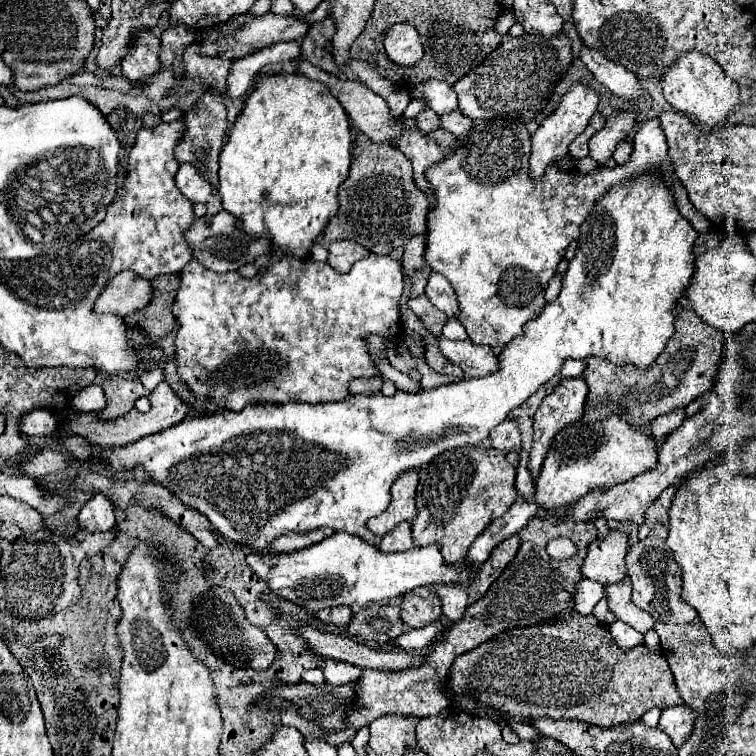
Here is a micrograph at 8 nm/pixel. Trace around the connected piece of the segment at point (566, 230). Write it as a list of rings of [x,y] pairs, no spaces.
[[[509,116],[479,122],[477,128],[467,136],[463,146],[459,146],[445,162],[431,166],[425,176],[429,184],[437,192],[437,206],[427,216],[427,250],[425,260],[431,270],[443,274],[459,300],[459,322],[465,326],[471,342],[487,344],[493,348],[495,354],[501,354],[505,344],[521,334],[521,326],[529,320],[535,320],[543,306],[545,306],[545,288],[549,280],[557,272],[557,264],[565,256],[565,248],[571,240],[579,238],[581,224],[587,220],[595,200],[599,200],[605,192],[619,186],[621,182],[627,184],[631,178],[641,174],[659,174],[669,182],[673,192],[673,200],[679,212],[691,222],[691,226],[705,234],[711,228],[711,222],[697,212],[691,204],[687,190],[677,180],[673,164],[667,156],[667,142],[659,120],[653,118],[645,122],[633,140],[633,152],[627,164],[615,166],[613,170],[597,168],[597,176],[579,174],[579,172],[561,172],[557,166],[549,166],[541,182],[531,182],[527,176],[529,172],[529,150],[531,150],[531,134],[527,124],[521,120],[509,120]]]

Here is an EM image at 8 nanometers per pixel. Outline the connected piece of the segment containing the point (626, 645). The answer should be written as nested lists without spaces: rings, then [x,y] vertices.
[[[619,620],[609,624],[609,632],[615,636],[615,642],[621,650],[629,650],[643,642],[643,636],[637,630],[633,630],[631,626],[627,626],[625,622],[619,622]]]

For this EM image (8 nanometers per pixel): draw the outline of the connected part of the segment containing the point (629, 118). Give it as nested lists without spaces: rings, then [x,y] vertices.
[[[623,112],[623,114],[615,114],[607,120],[605,128],[599,130],[591,140],[589,140],[589,156],[597,162],[597,164],[605,164],[619,142],[627,140],[633,126],[635,126],[635,112]]]

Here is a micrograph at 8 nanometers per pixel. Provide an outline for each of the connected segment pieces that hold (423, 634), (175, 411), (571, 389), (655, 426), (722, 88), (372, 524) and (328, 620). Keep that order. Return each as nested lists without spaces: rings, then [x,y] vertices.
[[[433,622],[421,630],[407,630],[403,632],[395,642],[393,646],[395,648],[401,648],[405,652],[419,652],[423,650],[427,644],[431,644],[433,640],[439,638],[439,632],[445,628],[443,622]]]
[[[159,382],[159,384],[157,384],[157,388],[149,394],[149,402],[151,402],[151,410],[149,410],[147,414],[141,414],[141,412],[137,412],[137,410],[133,408],[133,410],[129,410],[127,414],[123,414],[123,416],[115,418],[115,420],[103,422],[103,420],[97,420],[97,418],[93,416],[93,412],[91,412],[91,414],[87,412],[87,414],[81,414],[79,418],[75,418],[75,420],[63,424],[61,428],[63,428],[65,434],[77,434],[77,436],[83,436],[83,438],[91,440],[91,444],[99,444],[99,446],[109,446],[109,448],[113,448],[113,446],[127,446],[127,444],[133,444],[137,438],[163,432],[163,430],[167,430],[167,428],[179,424],[179,422],[187,416],[187,412],[189,412],[187,404],[181,402],[181,400],[175,396],[175,392],[167,386],[167,382]]]
[[[563,378],[559,384],[555,384],[553,392],[547,394],[539,406],[539,410],[535,412],[535,422],[533,422],[533,446],[529,452],[529,472],[533,476],[533,480],[537,480],[537,476],[541,474],[541,464],[545,462],[549,444],[553,442],[553,436],[557,432],[561,432],[565,426],[577,422],[583,414],[583,404],[585,404],[585,396],[587,396],[587,384],[585,378]]]
[[[683,408],[673,410],[673,412],[657,418],[657,420],[649,426],[653,440],[657,440],[657,444],[663,444],[665,438],[667,438],[673,430],[677,430],[683,420],[685,420],[685,410],[683,410]]]
[[[689,52],[689,54],[681,56],[671,66],[671,70],[663,76],[661,82],[663,82],[665,100],[675,110],[685,112],[685,114],[693,114],[689,118],[693,118],[697,124],[701,124],[707,130],[725,124],[729,114],[735,112],[741,104],[739,86],[729,76],[725,76],[723,68],[713,58],[709,58],[701,52]]]
[[[411,470],[393,482],[389,508],[381,516],[367,520],[367,528],[371,530],[373,536],[383,538],[397,524],[411,522],[417,516],[417,508],[415,508],[417,482],[419,482],[419,476],[417,476],[417,472],[411,472]]]
[[[337,606],[337,608],[323,608],[321,612],[317,612],[317,618],[325,624],[333,624],[339,628],[345,628],[351,620],[353,612],[349,606]]]

